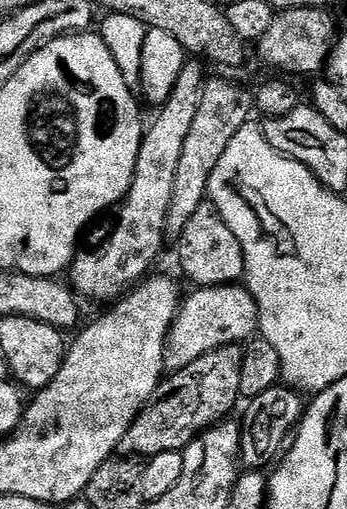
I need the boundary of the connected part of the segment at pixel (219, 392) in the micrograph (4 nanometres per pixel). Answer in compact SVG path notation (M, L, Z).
M225 344L200 356L192 365L181 371L175 371L161 379L154 397L137 414L136 420L126 430L119 444L119 451L128 458L151 458L160 453L183 451L203 432L225 421L236 402L240 400L240 364L244 358L245 347L241 344Z

